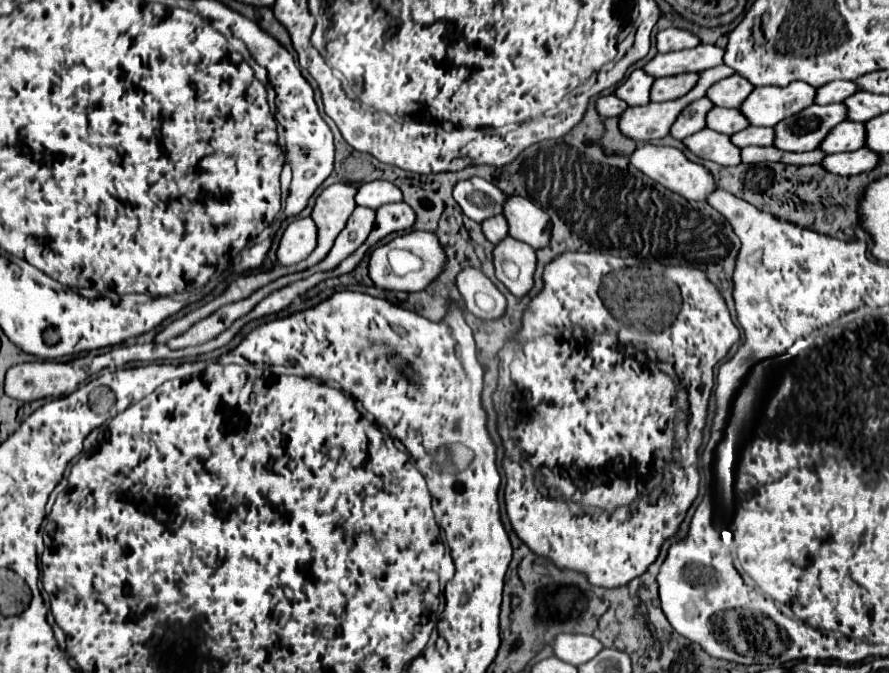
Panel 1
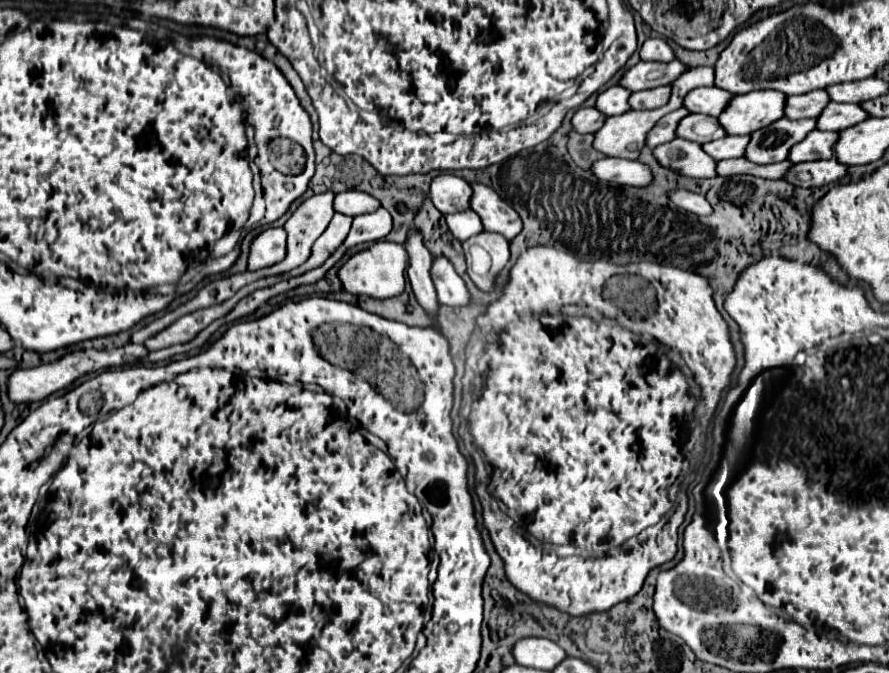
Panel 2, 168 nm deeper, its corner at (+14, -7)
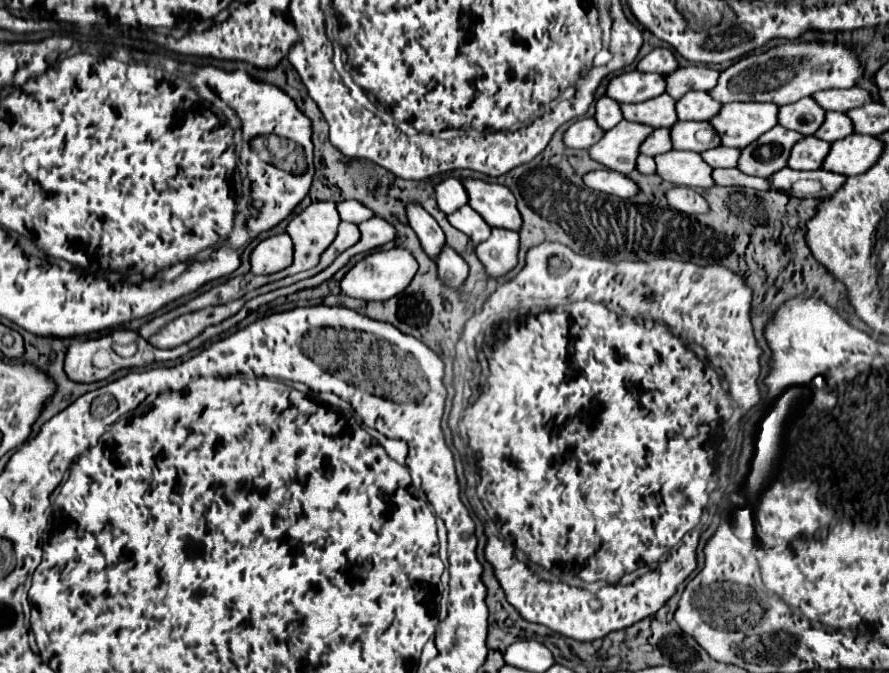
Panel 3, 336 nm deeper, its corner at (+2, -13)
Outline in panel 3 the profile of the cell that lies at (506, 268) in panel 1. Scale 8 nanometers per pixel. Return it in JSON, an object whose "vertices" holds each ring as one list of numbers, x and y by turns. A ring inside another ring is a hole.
{"vertices":[[493,228,485,242,477,244,477,256,489,276,501,276,515,268,519,250,519,234,505,228]]}

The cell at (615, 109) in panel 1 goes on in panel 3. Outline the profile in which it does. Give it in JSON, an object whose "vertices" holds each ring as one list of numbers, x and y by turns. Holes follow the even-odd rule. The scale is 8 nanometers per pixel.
{"vertices":[[583,118,567,128,567,132,563,134,563,144,567,148,575,148,575,150,591,148,597,140,601,140,603,134,605,132,601,132,601,128,597,128,597,122,593,118]]}

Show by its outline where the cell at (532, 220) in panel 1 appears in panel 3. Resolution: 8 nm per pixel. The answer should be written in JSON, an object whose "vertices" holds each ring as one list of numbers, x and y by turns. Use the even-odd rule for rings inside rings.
{"vertices":[[463,178,463,186,469,196,469,206,479,212,489,226,515,232,521,228,517,200,507,186,489,184,475,178]]}

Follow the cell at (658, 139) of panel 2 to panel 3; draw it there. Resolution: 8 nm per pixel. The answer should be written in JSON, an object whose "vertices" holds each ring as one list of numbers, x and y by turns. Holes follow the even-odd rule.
{"vertices":[[653,130,649,138,645,138,645,144,641,144,641,154,645,156,657,156,665,154,671,150,671,140,669,140,669,130]]}

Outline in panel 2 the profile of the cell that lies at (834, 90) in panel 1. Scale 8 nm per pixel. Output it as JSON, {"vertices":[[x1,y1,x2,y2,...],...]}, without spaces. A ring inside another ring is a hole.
{"vertices":[[813,90,809,94,801,96,789,96,789,102,785,102,785,116,787,118,817,118,823,108,829,104,829,94,825,90]]}

